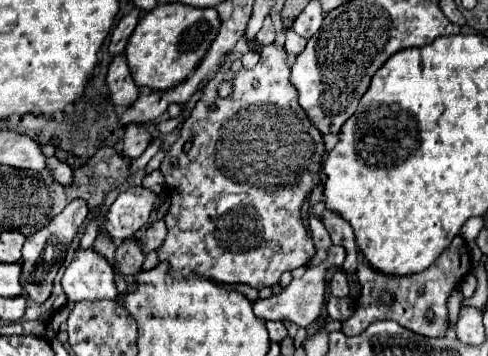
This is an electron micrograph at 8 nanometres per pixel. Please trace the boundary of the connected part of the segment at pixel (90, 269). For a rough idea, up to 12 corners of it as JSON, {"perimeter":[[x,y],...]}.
{"perimeter":[[77,250],[63,292],[69,302],[117,300],[111,264]]}

